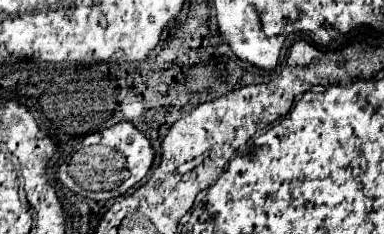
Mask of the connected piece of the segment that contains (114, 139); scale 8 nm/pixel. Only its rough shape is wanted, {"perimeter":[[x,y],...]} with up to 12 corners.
{"perimeter":[[130,122],[84,136],[77,150],[112,146],[128,158],[130,178],[114,190],[88,192],[100,201],[124,195],[148,174],[156,156]]}

